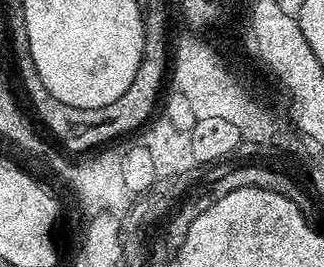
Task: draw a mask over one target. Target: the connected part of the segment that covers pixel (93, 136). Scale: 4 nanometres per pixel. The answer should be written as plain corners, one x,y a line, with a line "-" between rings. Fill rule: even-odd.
150,24
150,30
145,30
142,66
138,69
133,88
124,93
116,104
100,106
99,108
73,108
64,102
60,102
60,98
56,98
46,89
38,71
32,66
27,67
27,70
22,74
22,84
26,87
31,102
34,103
35,113
33,112
33,115
40,121
41,127
43,129
46,127
68,151
84,152
80,154
101,149
111,142
118,142
114,140
128,135
129,132
136,131
139,127
138,132
154,116
152,115
154,107
160,104
158,95
161,97
164,92
164,81
168,76
167,36
166,28
158,28
158,24
-
40,119
42,119
42,122
-
89,148
92,149
89,150

